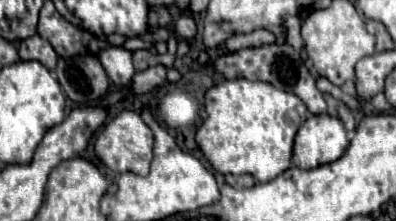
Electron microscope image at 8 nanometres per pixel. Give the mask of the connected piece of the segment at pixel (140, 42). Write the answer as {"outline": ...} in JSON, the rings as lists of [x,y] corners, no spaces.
{"outline":[[[139,37],[129,38],[122,44],[123,48],[132,52],[135,52],[140,49],[148,50],[150,49],[151,46],[154,46],[154,44],[148,41],[145,41]]]}

